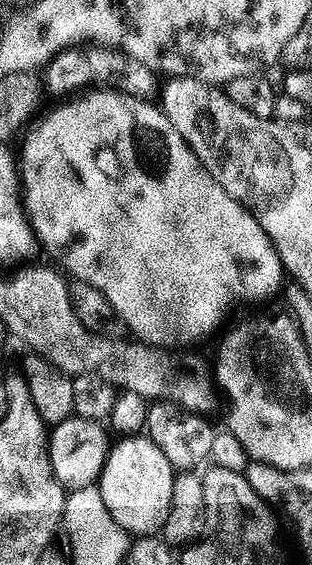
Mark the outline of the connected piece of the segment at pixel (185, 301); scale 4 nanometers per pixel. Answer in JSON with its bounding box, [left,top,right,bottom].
[19,90,287,350]

